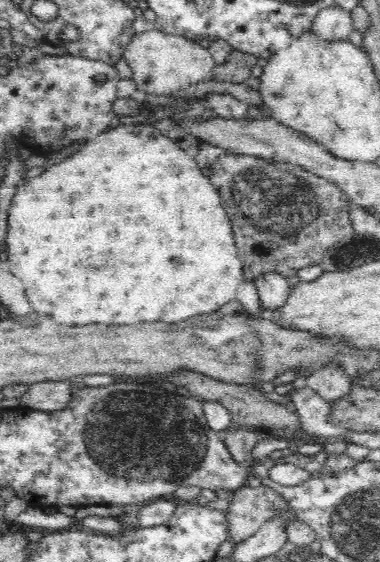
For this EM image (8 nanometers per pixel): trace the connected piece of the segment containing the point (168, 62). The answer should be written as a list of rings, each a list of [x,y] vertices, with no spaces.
[[[158,29],[134,35],[132,43],[124,51],[126,61],[133,70],[137,88],[148,94],[170,95],[210,78],[217,67],[212,52],[200,45],[200,41],[172,35]]]

